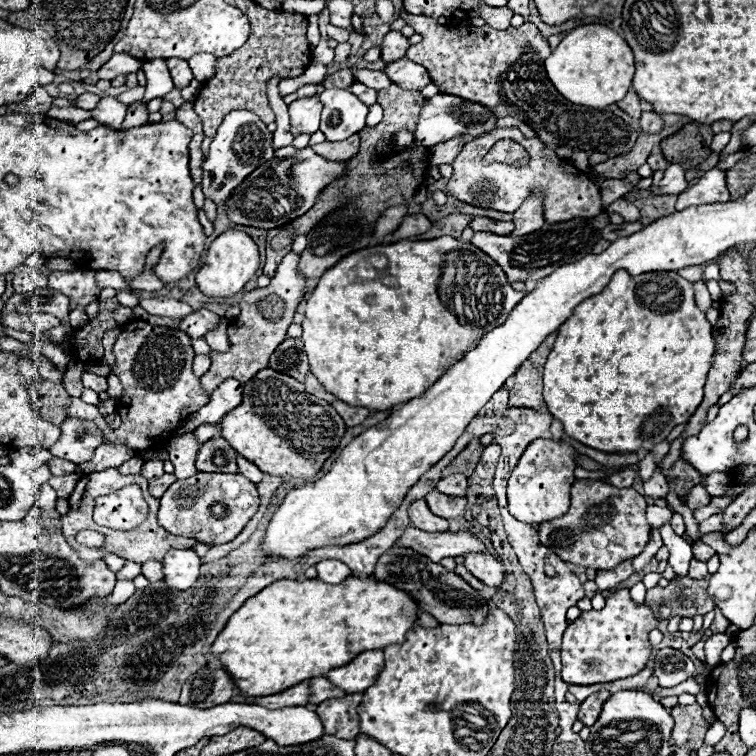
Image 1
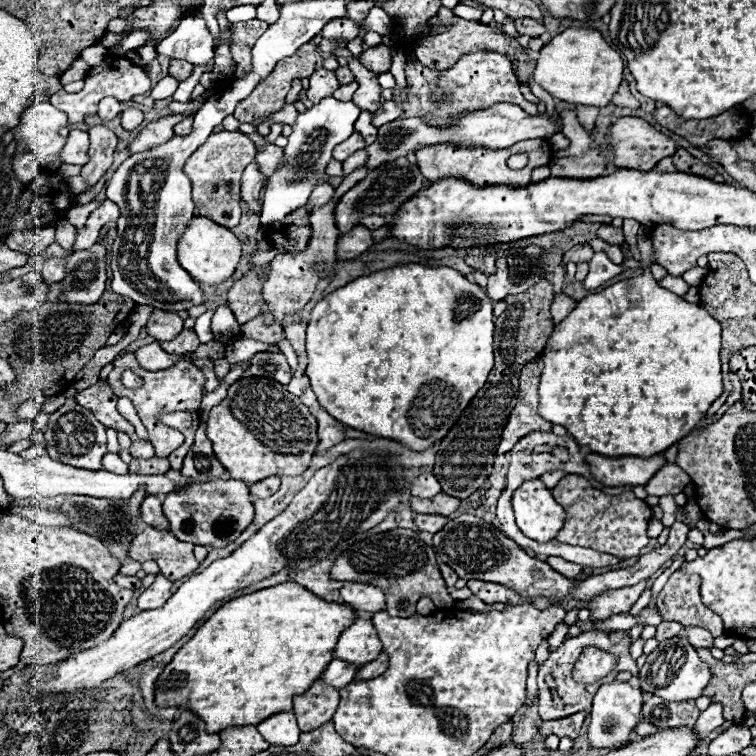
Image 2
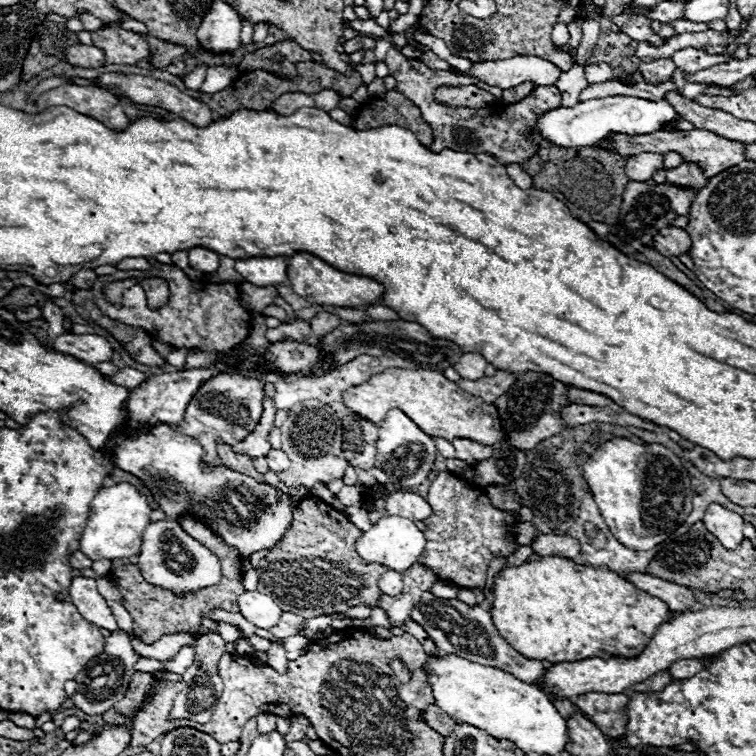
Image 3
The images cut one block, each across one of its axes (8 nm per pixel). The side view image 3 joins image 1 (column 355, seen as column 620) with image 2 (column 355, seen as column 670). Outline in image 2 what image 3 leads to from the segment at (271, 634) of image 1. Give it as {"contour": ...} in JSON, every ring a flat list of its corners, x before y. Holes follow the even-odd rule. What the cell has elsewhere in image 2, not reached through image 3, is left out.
{"contour":[[278,584,226,602,218,608,196,634,174,654,154,684,154,702,160,708,176,706,198,714,210,734,222,728,260,724,272,714,292,710,292,696,310,688,310,684,326,670,332,660,332,650,340,634,354,622,354,608,318,600,300,584]]}

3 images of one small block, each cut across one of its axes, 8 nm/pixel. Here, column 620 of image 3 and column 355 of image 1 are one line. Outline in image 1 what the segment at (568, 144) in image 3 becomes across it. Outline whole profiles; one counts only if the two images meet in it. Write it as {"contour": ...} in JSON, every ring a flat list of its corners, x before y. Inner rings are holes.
{"contour":[[332,88,332,90,338,92,324,90,320,94,320,100,324,104,320,132,324,132,326,140,338,142,350,138,352,134,358,134,366,126,368,106,348,90,340,90,340,88],[334,116,338,118,332,120]]}

